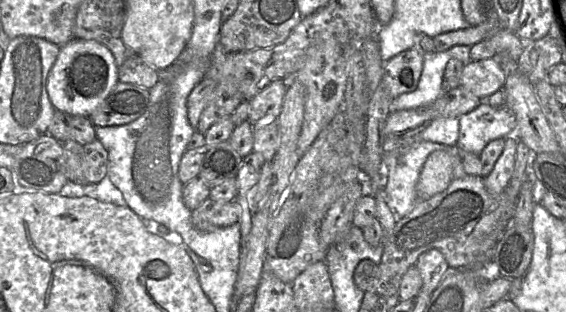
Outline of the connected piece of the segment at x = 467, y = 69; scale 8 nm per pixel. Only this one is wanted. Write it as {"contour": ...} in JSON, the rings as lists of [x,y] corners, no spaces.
{"contour":[[[471,60],[463,68],[460,86],[479,99],[484,99],[498,90],[502,90],[507,80],[507,73],[497,60]]]}

